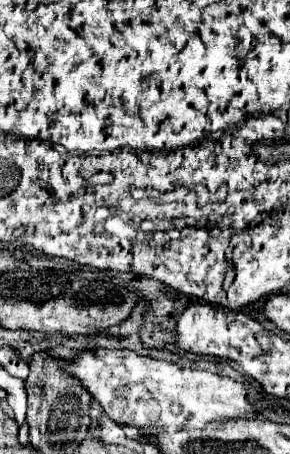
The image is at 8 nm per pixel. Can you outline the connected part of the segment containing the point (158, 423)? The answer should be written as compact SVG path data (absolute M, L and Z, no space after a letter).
M98 348L98 350L94 350L94 352L86 352L86 354L82 354L82 356L76 356L76 362L74 362L72 366L68 366L68 370L70 370L70 374L76 376L76 378L80 380L80 384L102 404L104 412L106 412L116 424L120 424L120 426L132 426L132 428L144 428L144 426L148 426L148 428L164 428L164 430L184 430L184 426L188 426L188 428L200 428L200 426L206 426L208 422L228 422L228 420L232 420L232 418L256 418L256 416L260 414L260 410L244 396L244 384L242 384L242 382L236 382L236 380L232 380L232 378L228 378L228 376L212 374L212 372L206 372L206 370L180 368L180 366L174 364L174 362L156 360L156 358L150 358L150 356L140 356L140 354L136 354L134 350L108 348L108 350L100 352L100 348Z

